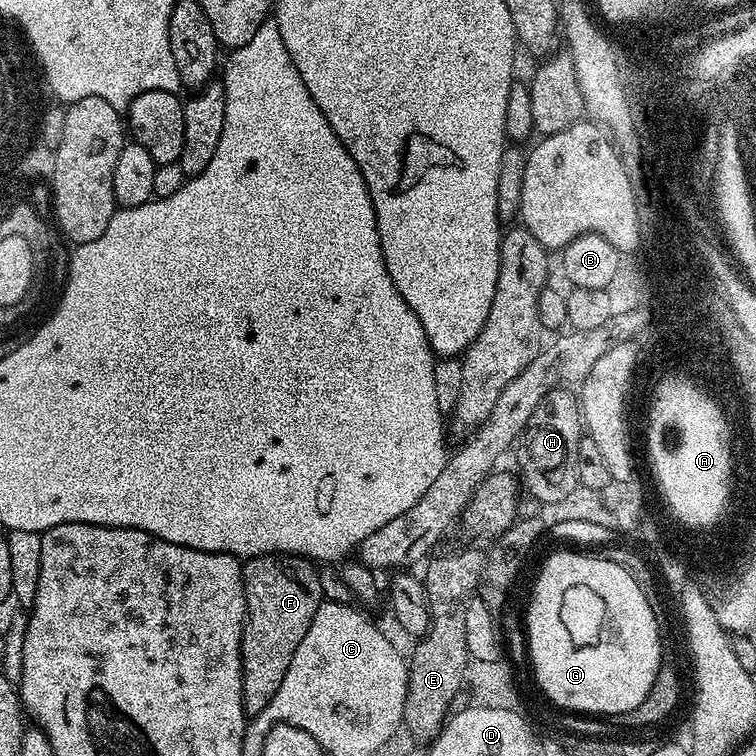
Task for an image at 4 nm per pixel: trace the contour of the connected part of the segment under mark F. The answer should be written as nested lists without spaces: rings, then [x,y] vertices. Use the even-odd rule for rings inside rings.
[[[287,554],[253,556],[245,559],[242,567],[248,614],[244,621],[244,633],[240,643],[240,661],[242,662],[244,710],[249,717],[254,717],[266,707],[270,698],[274,698],[278,686],[282,686],[282,678],[286,678],[286,670],[290,667],[290,658],[294,658],[302,638],[306,638],[306,630],[310,630],[310,622],[314,622],[314,614],[320,609],[324,595],[322,586],[319,585],[319,567],[305,557]]]

